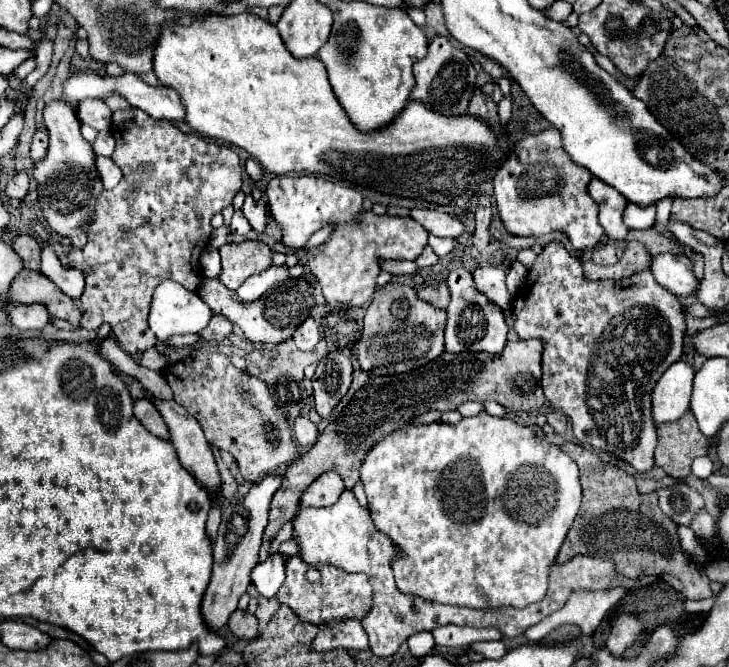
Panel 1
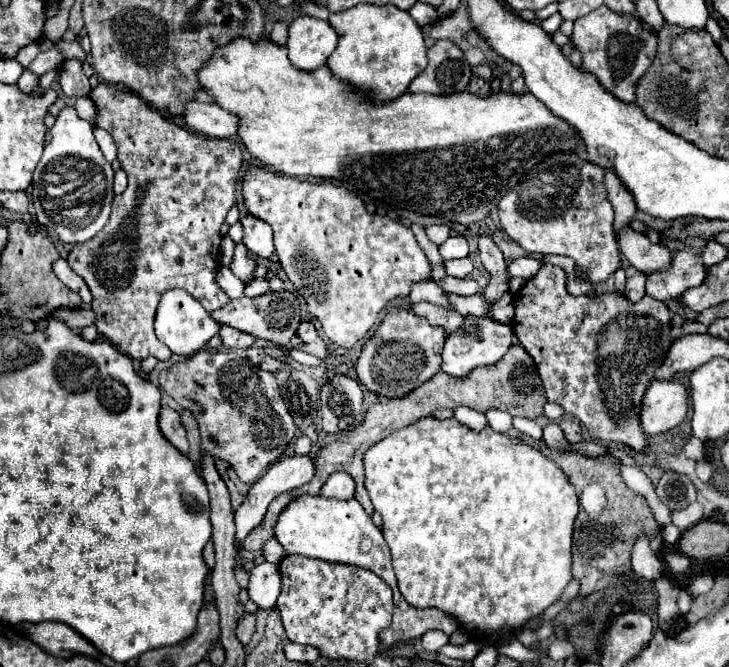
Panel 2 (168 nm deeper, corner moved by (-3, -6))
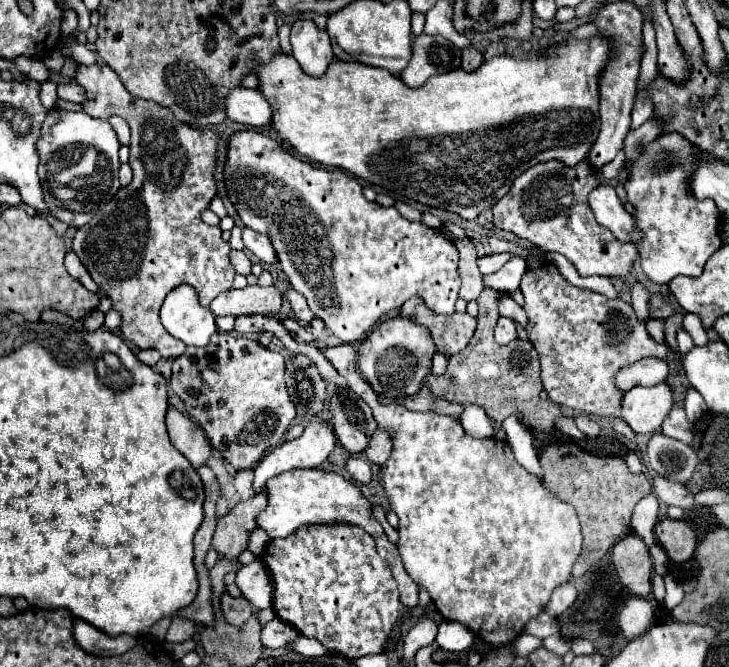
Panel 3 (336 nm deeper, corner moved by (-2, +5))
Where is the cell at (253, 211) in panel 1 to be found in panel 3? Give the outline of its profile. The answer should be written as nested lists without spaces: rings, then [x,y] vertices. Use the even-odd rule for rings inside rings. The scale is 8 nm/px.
[[[242,227],[242,237],[244,237],[244,245],[264,263],[274,263],[276,261],[276,253],[270,245],[270,239],[266,235],[260,235],[248,227]]]

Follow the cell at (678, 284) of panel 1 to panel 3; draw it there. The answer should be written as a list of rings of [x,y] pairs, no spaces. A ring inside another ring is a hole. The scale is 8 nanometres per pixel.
[[[598,185],[590,193],[590,207],[596,215],[596,221],[610,229],[618,241],[638,243],[642,241],[642,231],[636,227],[634,217],[622,207],[614,187]]]

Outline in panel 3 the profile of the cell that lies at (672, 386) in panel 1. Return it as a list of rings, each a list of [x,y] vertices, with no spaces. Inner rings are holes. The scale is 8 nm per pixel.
[[[668,383],[654,387],[634,387],[624,393],[620,417],[636,433],[654,433],[672,411],[674,397]]]

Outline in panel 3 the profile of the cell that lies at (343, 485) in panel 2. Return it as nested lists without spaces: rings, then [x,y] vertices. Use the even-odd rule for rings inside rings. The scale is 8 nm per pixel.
[[[350,457],[346,461],[346,471],[350,473],[352,479],[356,479],[358,483],[368,483],[372,479],[372,469],[370,463],[358,459],[358,457]]]

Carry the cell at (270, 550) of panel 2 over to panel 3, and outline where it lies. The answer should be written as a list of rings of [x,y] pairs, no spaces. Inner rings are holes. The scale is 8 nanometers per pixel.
[[[256,529],[252,535],[250,535],[250,551],[256,555],[256,557],[260,557],[262,555],[262,549],[266,549],[266,543],[270,541],[270,537],[268,537],[268,533],[264,533],[264,529]]]

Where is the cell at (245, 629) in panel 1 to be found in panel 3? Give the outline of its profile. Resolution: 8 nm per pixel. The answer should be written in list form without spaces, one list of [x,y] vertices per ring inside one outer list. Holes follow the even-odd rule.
[[[222,595],[222,611],[224,611],[224,617],[230,625],[244,625],[250,615],[254,613],[250,601],[246,601],[244,597],[232,597],[232,595]]]

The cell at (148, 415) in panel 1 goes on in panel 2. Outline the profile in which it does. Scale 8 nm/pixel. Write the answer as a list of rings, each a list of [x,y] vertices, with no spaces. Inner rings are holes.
[[[161,408],[159,428],[161,428],[163,436],[165,436],[181,454],[189,454],[189,442],[187,442],[185,426],[181,424],[179,412],[175,412],[175,410],[171,410],[171,408]]]

